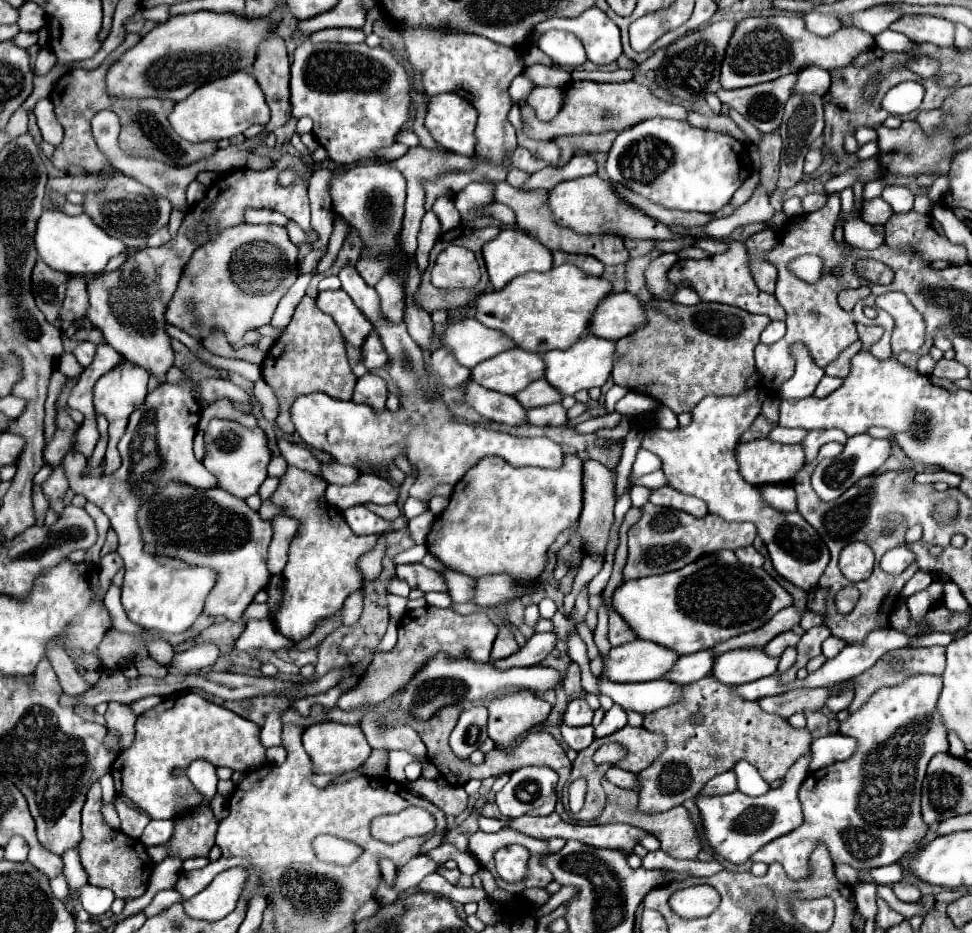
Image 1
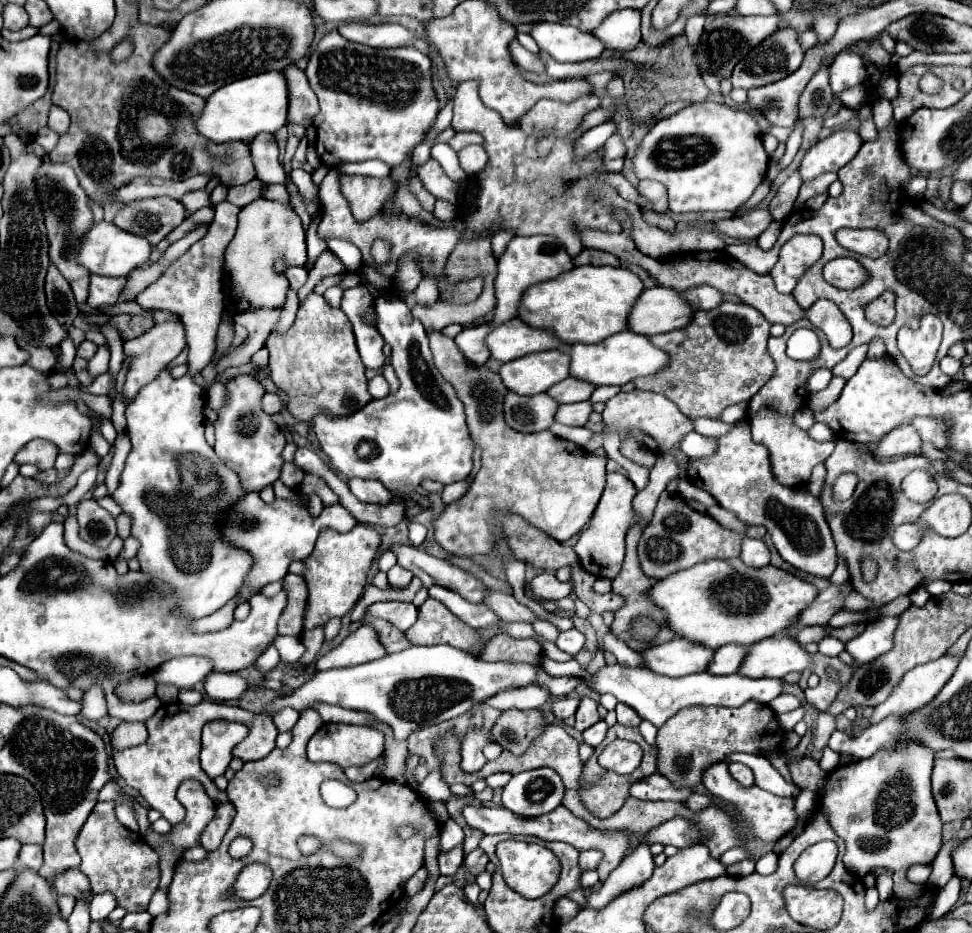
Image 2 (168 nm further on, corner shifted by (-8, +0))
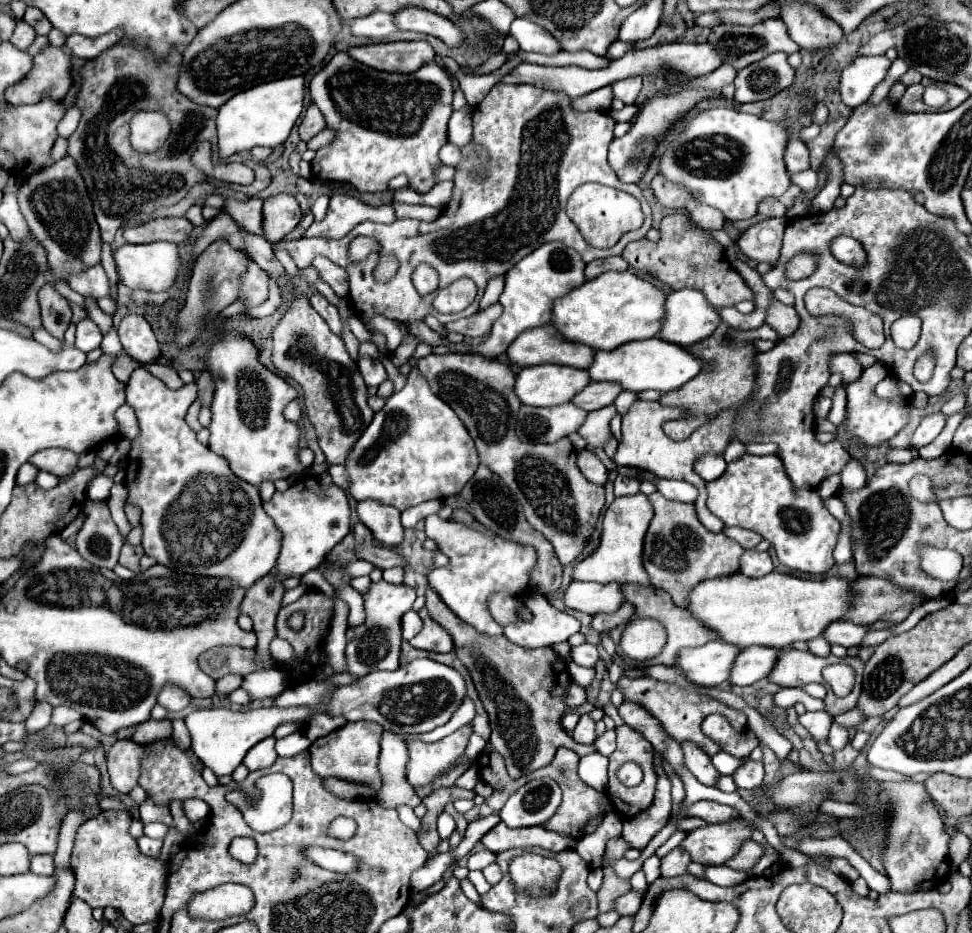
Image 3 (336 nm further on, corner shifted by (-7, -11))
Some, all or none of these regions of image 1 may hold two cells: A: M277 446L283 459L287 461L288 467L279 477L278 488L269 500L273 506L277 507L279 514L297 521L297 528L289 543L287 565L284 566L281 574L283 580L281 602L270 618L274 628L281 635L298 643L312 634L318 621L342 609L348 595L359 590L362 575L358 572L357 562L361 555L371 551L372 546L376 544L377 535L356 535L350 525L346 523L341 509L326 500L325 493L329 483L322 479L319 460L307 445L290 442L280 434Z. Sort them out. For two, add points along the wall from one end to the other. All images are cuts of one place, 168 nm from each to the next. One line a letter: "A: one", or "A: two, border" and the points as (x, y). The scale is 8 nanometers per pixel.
A: two, border (288, 465), (294, 464), (320, 476)

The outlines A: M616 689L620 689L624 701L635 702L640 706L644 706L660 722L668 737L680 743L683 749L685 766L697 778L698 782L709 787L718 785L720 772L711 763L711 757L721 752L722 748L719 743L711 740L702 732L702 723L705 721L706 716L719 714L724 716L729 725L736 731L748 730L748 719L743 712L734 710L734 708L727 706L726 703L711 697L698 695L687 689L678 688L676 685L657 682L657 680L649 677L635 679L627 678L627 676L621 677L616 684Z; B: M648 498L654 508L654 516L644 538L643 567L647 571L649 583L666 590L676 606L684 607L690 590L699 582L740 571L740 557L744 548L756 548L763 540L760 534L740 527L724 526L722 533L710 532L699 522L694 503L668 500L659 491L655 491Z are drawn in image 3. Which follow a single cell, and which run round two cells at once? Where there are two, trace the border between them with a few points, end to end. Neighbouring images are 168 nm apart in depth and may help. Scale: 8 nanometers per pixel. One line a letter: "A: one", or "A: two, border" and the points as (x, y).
A: two, border (680, 743), (693, 742), (710, 757)
B: two, border (721, 533), (734, 539), (743, 548)

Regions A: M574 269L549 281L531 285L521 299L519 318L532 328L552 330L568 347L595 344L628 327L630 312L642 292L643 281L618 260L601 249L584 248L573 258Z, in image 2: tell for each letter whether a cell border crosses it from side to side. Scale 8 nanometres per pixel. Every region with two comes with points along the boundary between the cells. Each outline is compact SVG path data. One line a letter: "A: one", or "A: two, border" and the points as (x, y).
A: two, border (621, 265), (583, 264), (575, 267)

